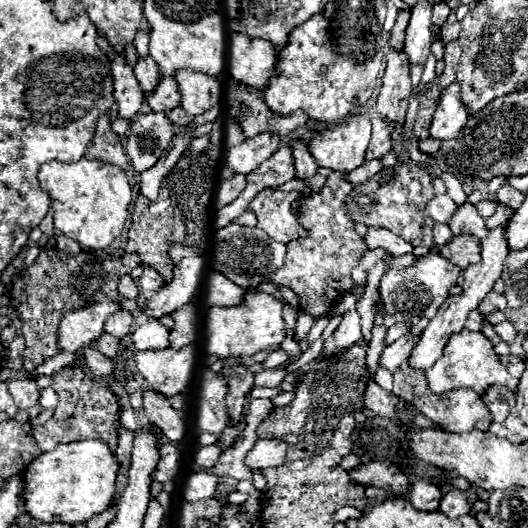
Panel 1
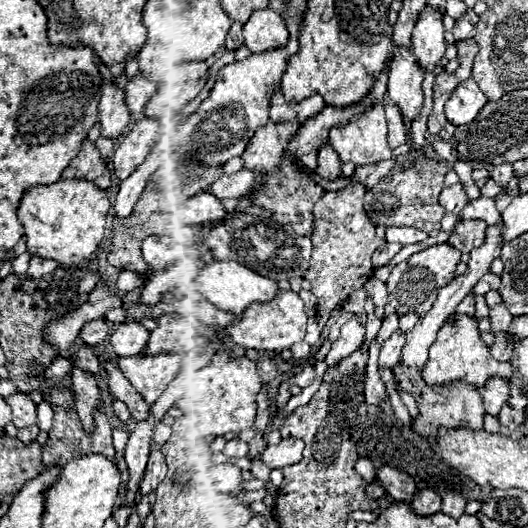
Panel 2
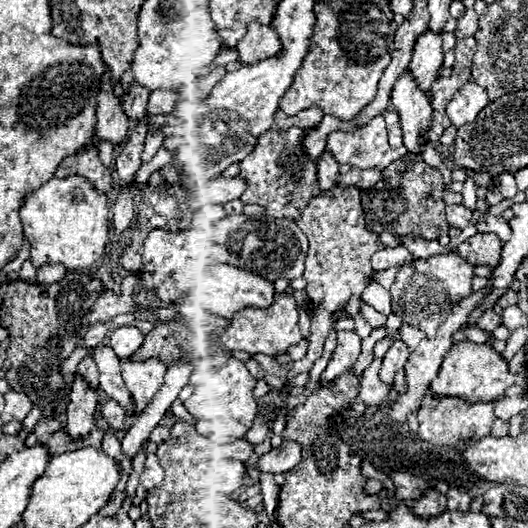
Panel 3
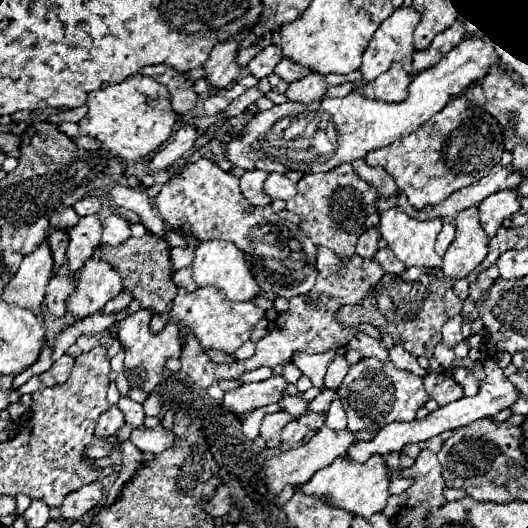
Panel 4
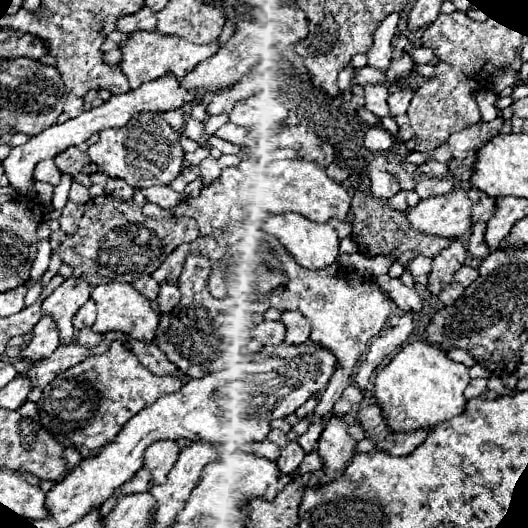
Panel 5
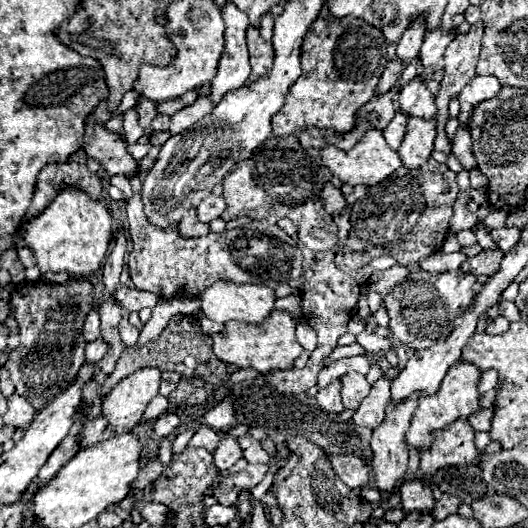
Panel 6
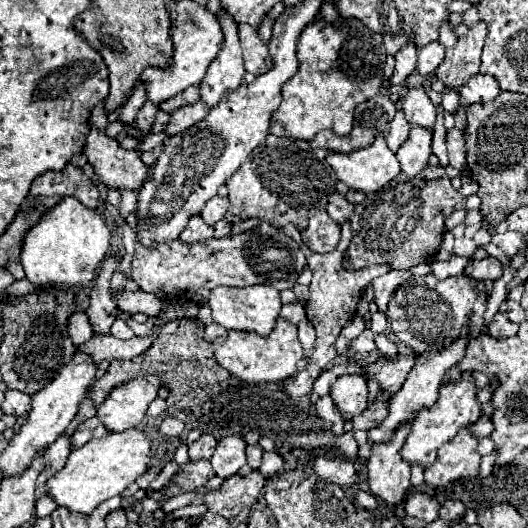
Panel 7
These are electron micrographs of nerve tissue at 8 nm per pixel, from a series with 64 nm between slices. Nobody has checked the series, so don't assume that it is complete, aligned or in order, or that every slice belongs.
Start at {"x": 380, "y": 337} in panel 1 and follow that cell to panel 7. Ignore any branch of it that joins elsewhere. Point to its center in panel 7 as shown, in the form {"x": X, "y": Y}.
{"x": 351, "y": 393}

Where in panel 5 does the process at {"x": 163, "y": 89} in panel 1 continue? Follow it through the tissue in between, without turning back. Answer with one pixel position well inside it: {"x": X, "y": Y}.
{"x": 271, "y": 451}

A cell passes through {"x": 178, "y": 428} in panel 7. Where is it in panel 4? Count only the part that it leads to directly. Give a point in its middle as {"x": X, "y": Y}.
{"x": 86, "y": 344}

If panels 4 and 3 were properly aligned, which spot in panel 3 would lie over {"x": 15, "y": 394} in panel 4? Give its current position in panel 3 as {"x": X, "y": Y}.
{"x": 131, "y": 514}

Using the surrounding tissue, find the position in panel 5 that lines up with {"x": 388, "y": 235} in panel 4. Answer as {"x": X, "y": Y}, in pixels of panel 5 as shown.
{"x": 146, "y": 314}

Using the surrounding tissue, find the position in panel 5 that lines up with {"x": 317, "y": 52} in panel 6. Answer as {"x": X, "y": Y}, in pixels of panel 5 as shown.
{"x": 106, "y": 425}

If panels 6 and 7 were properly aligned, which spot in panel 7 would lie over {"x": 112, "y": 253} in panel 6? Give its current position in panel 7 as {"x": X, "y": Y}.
{"x": 108, "y": 257}

